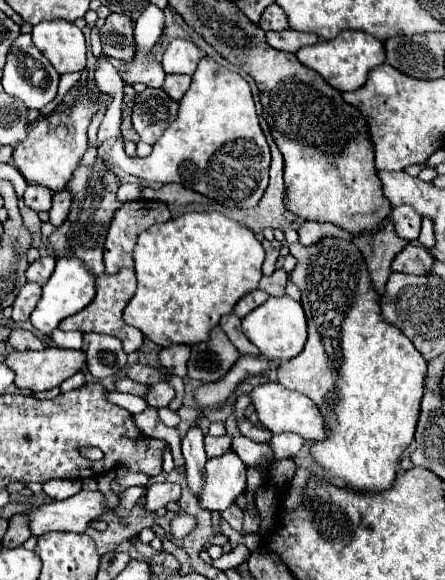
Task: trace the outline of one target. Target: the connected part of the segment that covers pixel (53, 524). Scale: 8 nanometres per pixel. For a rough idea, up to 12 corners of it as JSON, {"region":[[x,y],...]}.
{"region":[[80,491],[26,515],[32,535],[84,533],[106,505],[100,491]]}

